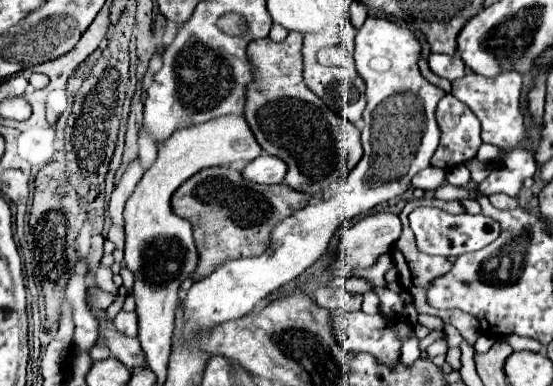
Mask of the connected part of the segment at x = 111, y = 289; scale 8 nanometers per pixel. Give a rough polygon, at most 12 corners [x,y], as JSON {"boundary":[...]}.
{"boundary":[[110,267],[96,269],[96,283],[108,293],[118,293]]}

